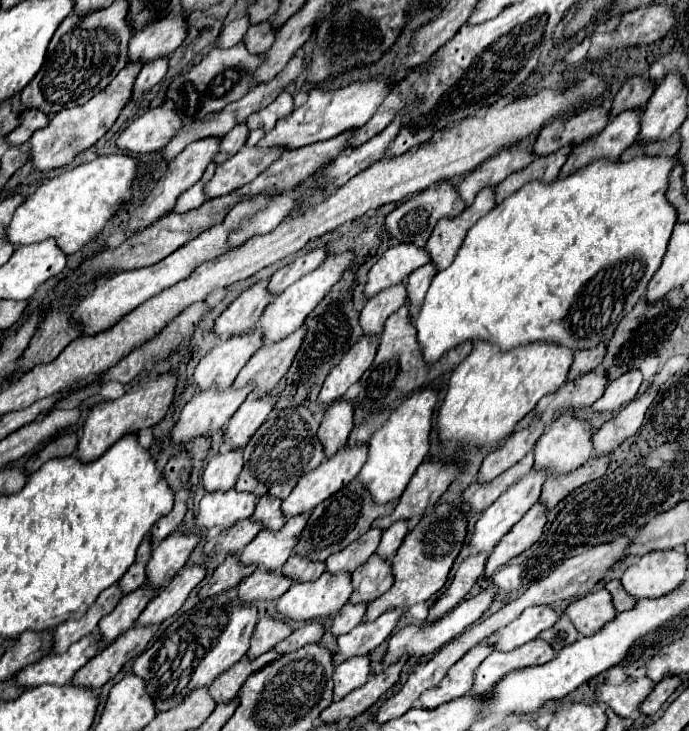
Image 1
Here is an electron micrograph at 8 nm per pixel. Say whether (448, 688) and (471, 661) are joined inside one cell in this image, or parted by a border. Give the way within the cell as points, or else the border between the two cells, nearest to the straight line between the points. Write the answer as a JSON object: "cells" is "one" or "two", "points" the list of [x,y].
{"cells":"one","points":[[454,688]]}

